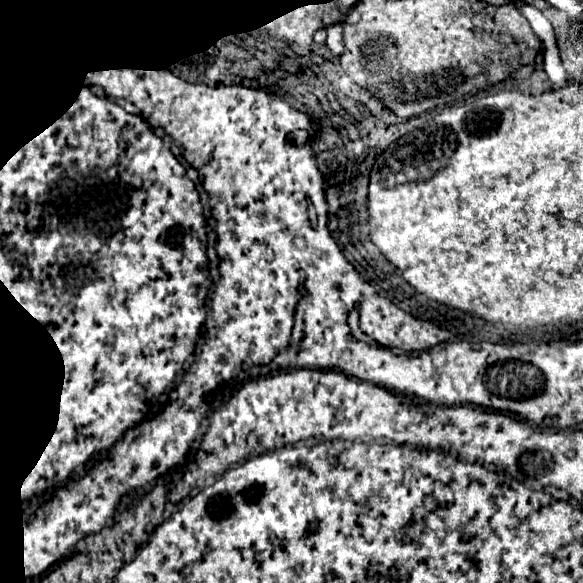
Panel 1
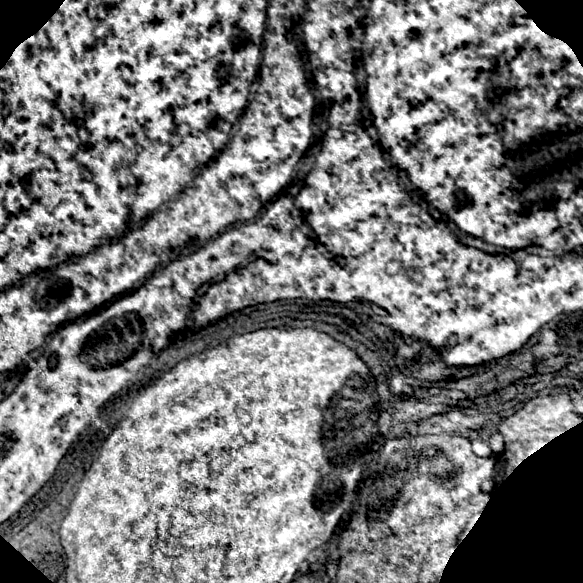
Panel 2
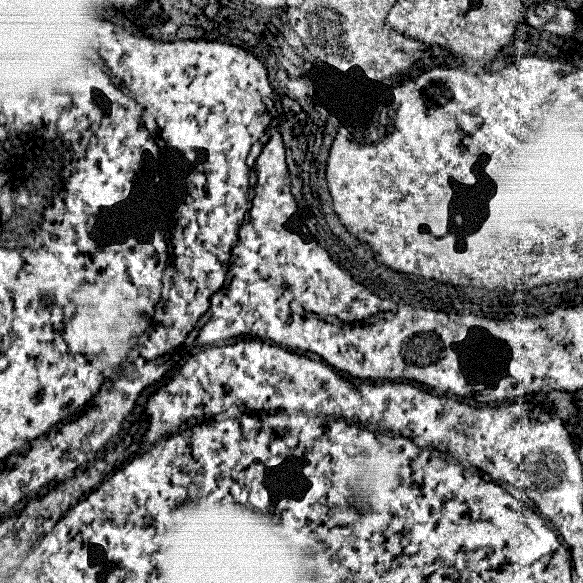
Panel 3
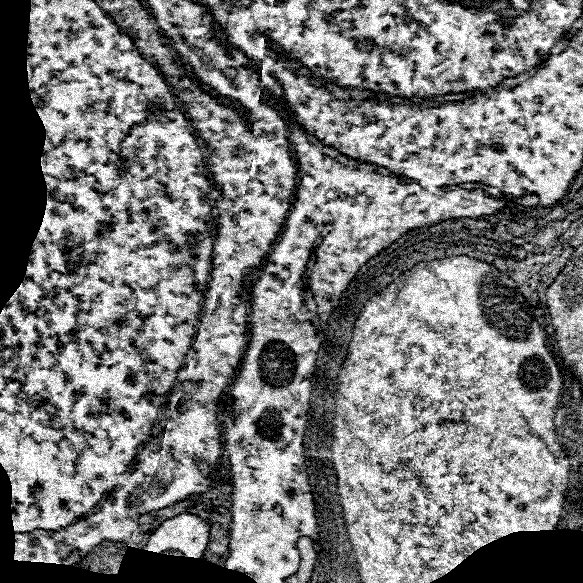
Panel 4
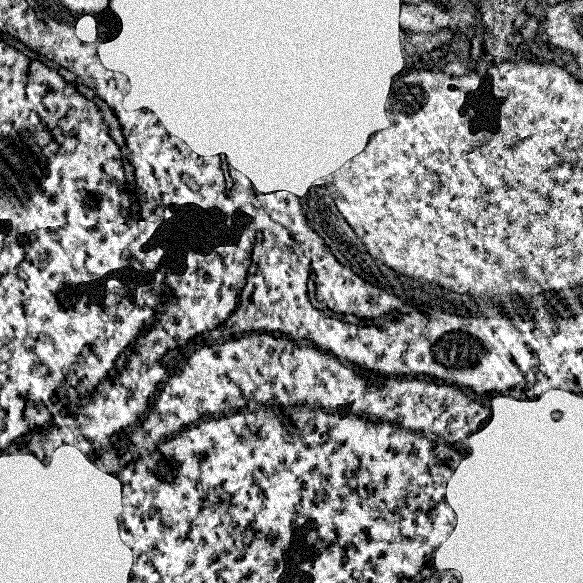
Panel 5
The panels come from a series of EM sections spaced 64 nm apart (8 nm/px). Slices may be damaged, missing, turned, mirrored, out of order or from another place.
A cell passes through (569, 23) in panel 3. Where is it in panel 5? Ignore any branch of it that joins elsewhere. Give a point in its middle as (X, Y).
(531, 27)

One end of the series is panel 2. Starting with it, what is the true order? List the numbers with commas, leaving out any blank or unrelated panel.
2, 1, 5, 4, 3

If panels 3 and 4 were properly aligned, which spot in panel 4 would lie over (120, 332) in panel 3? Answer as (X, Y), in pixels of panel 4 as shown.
(304, 54)

